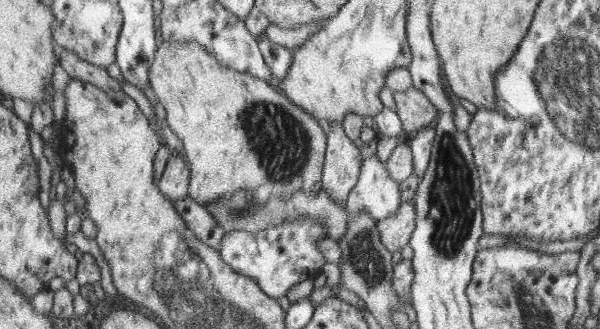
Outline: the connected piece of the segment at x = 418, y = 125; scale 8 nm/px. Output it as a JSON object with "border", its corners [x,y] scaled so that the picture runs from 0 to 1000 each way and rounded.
{"border":[[[690,261],[675,277],[655,277],[655,295],[660,313],[658,337],[670,368],[678,416],[713,383],[732,347],[728,322]]]}

